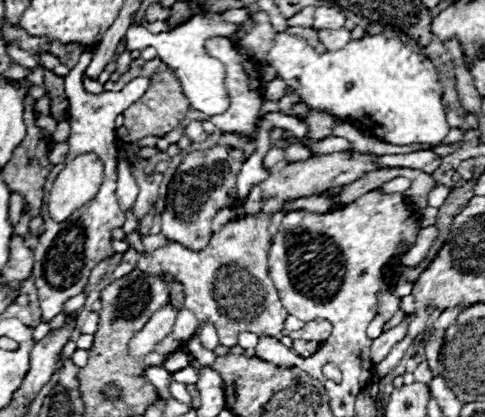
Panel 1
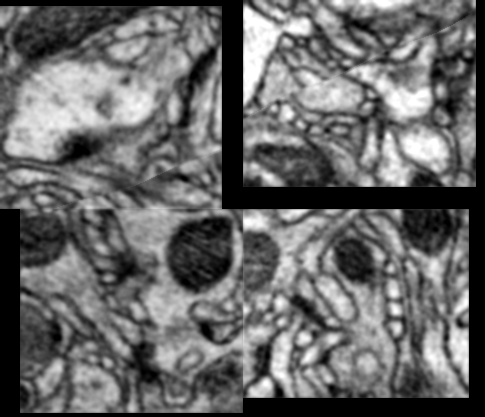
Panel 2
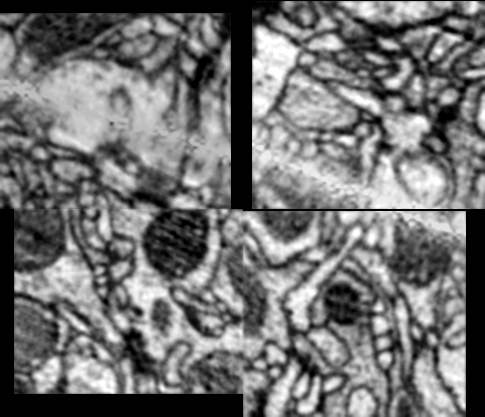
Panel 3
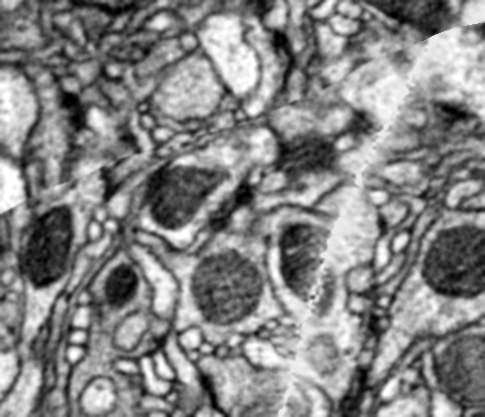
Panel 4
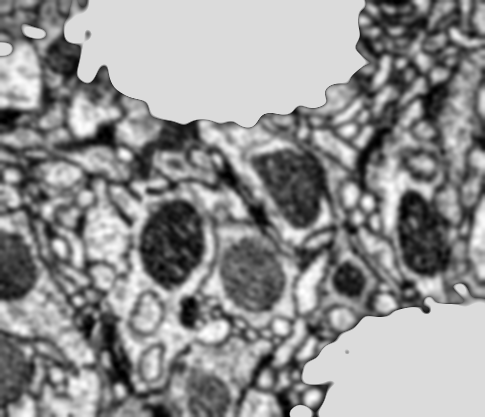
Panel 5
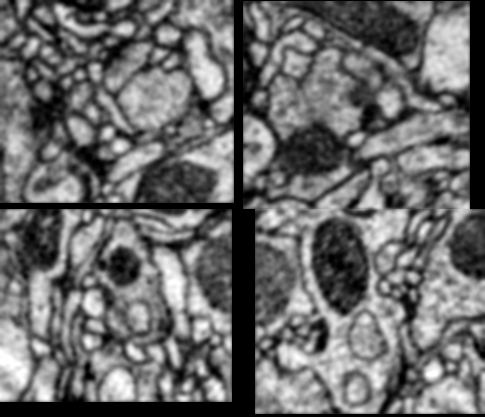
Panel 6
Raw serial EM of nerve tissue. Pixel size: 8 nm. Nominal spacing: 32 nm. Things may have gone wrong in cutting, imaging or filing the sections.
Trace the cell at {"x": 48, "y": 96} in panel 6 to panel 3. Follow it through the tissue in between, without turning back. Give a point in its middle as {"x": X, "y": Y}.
{"x": 450, "y": 96}

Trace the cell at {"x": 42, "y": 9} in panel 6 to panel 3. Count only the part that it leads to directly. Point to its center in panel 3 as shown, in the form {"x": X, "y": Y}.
{"x": 445, "y": 42}

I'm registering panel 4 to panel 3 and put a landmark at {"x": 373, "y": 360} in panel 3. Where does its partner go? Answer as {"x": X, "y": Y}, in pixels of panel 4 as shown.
{"x": 85, "y": 352}

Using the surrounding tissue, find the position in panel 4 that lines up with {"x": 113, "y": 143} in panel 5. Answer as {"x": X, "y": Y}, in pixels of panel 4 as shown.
{"x": 359, "y": 128}

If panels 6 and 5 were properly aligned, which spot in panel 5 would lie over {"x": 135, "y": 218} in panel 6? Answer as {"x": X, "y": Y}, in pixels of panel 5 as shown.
{"x": 331, "y": 231}

